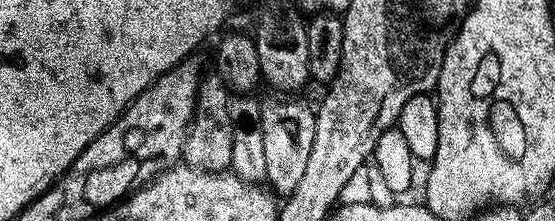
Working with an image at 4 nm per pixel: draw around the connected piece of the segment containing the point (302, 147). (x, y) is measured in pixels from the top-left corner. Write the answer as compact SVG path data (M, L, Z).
M277 98L281 100L265 100L261 106L263 114L263 147L267 174L265 180L268 187L278 197L287 198L299 186L303 173L307 170L307 161L311 159L311 146L315 146L316 111L308 108L301 98Z

